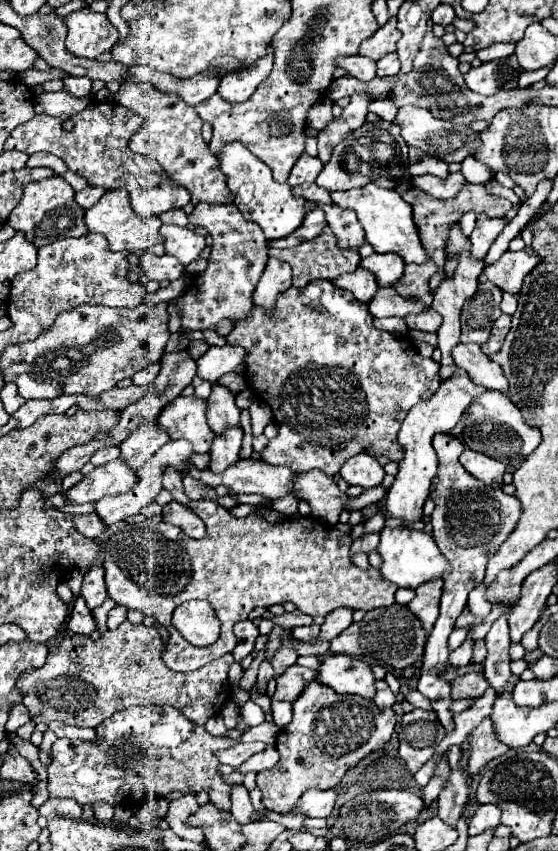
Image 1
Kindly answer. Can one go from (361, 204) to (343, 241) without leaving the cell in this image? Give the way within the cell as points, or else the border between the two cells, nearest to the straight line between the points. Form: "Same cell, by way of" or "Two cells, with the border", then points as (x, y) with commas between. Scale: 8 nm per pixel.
Two cells, with the border (333, 203), (342, 208), (353, 210), (356, 213), (364, 229), (367, 241)

